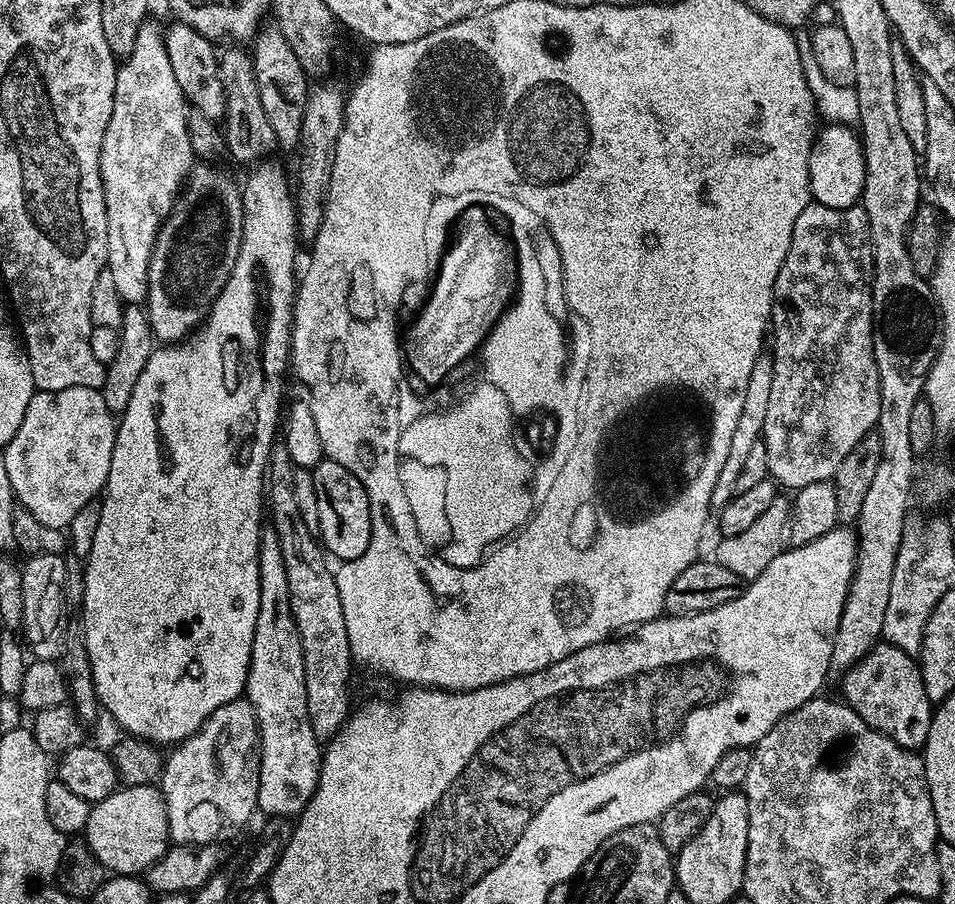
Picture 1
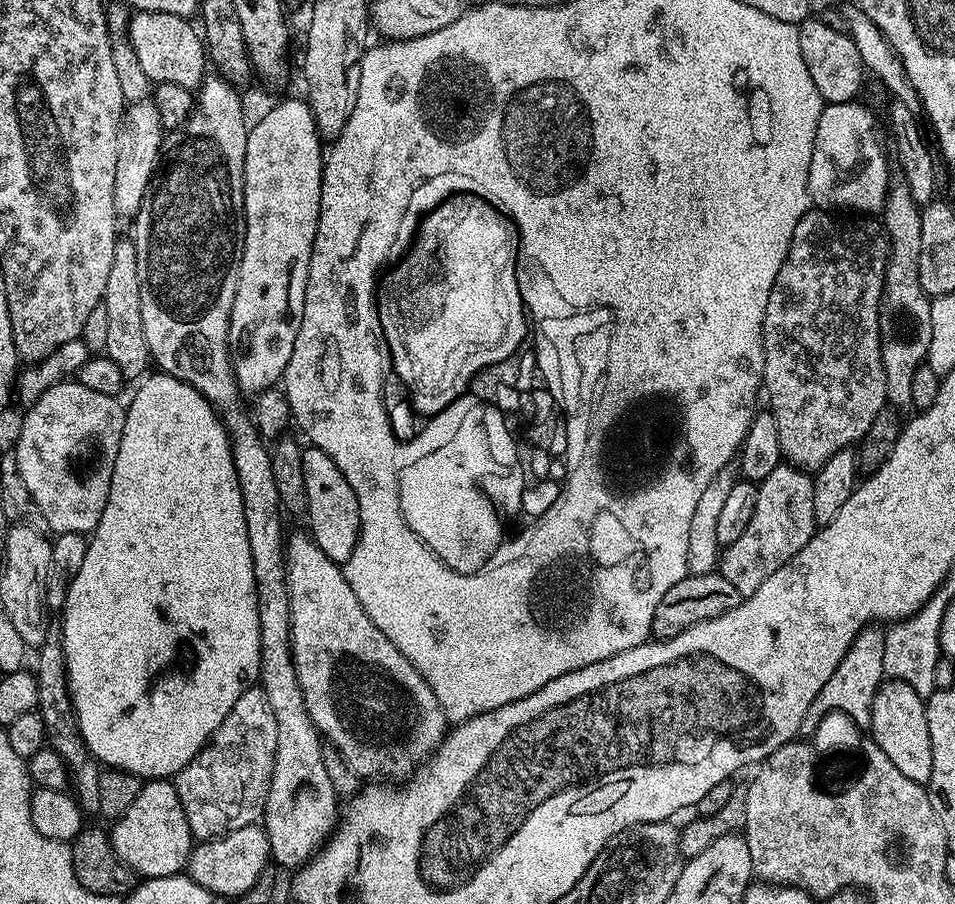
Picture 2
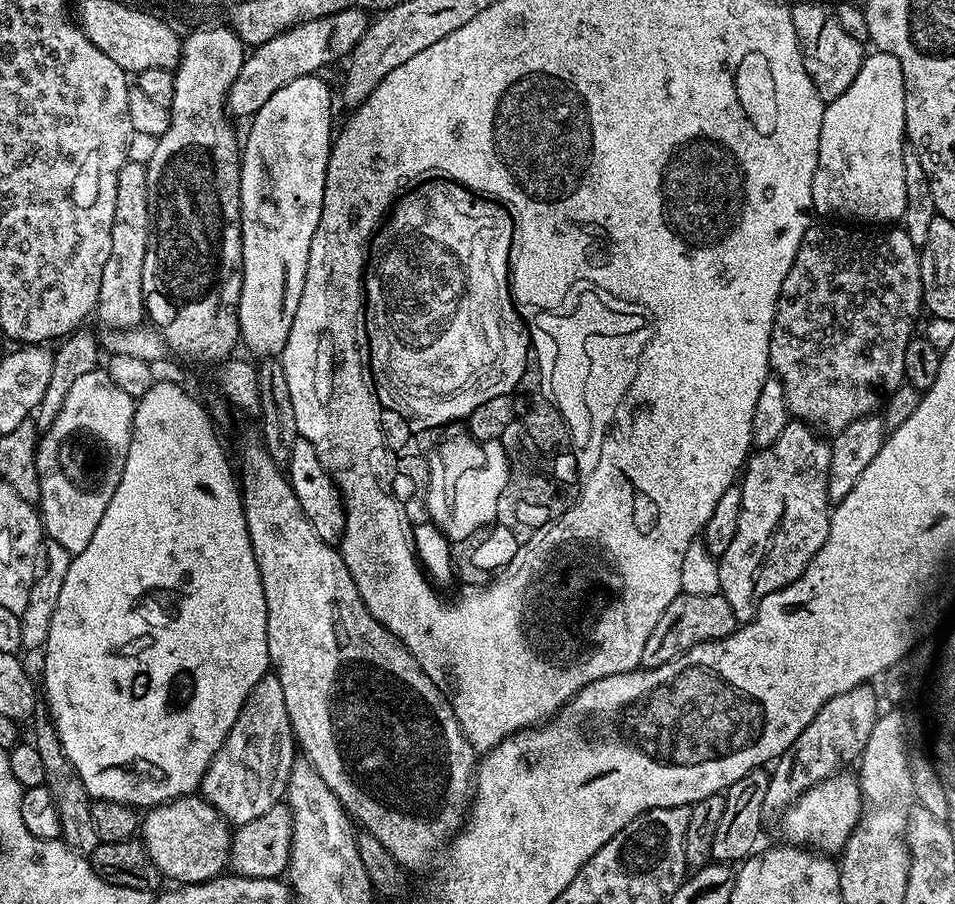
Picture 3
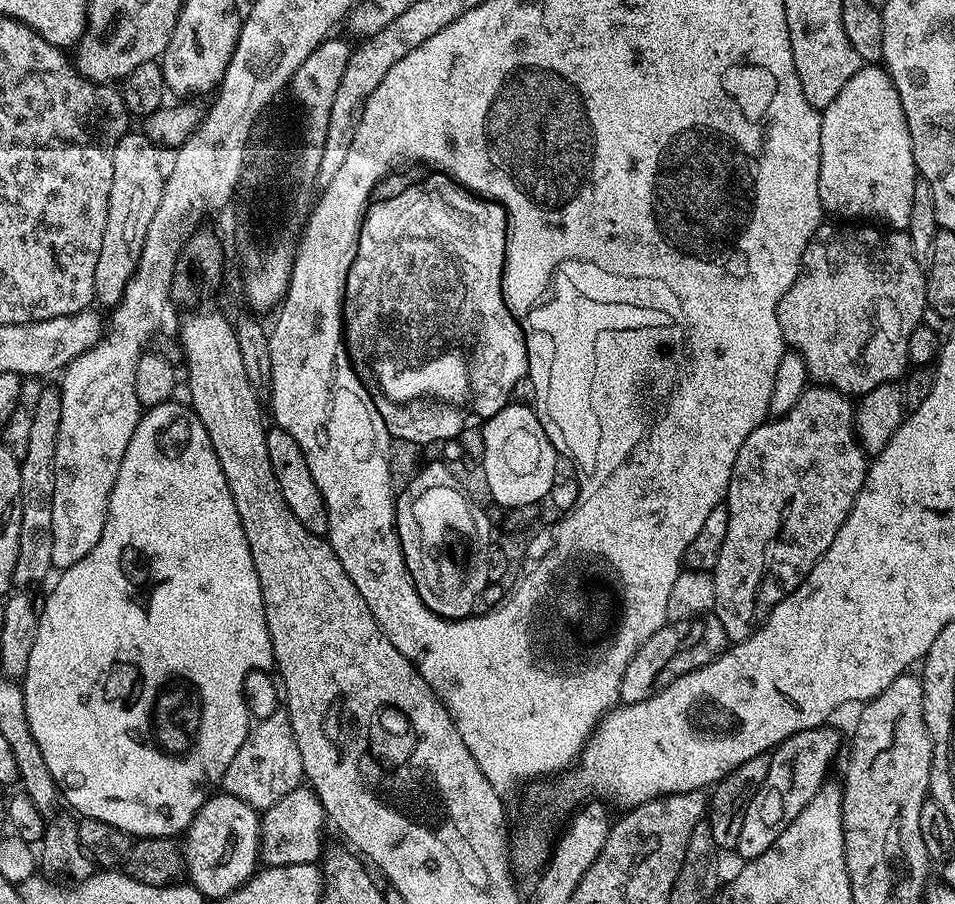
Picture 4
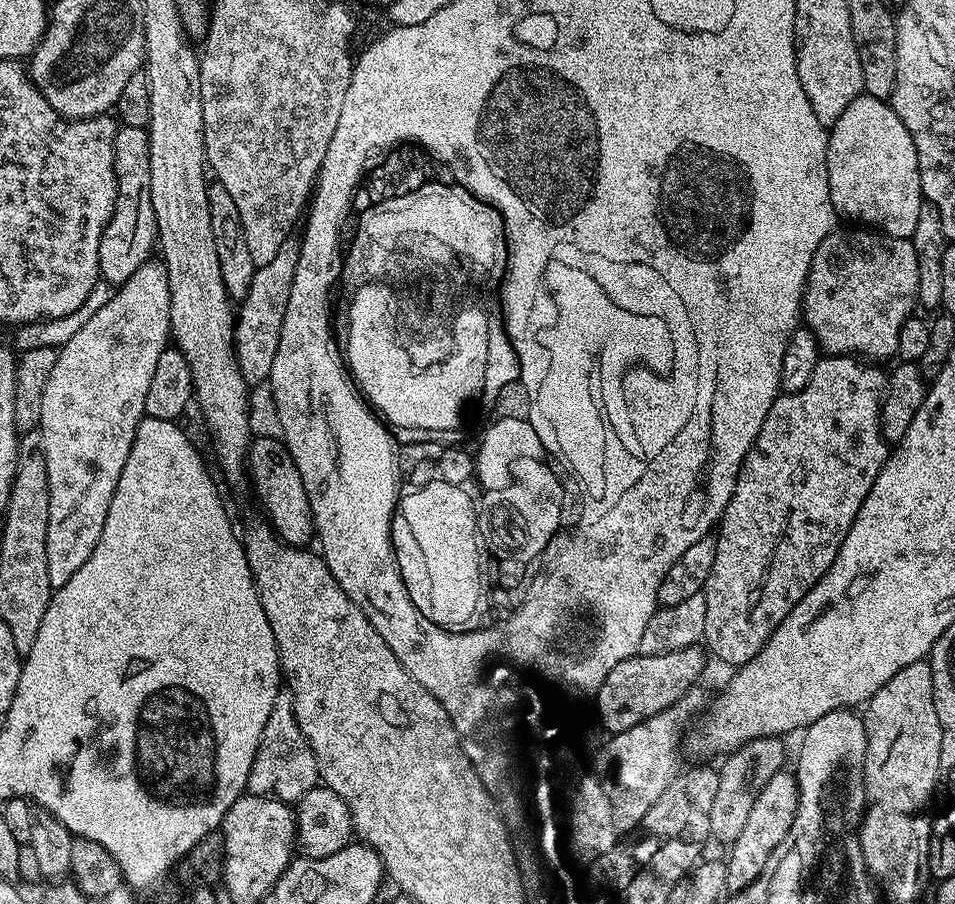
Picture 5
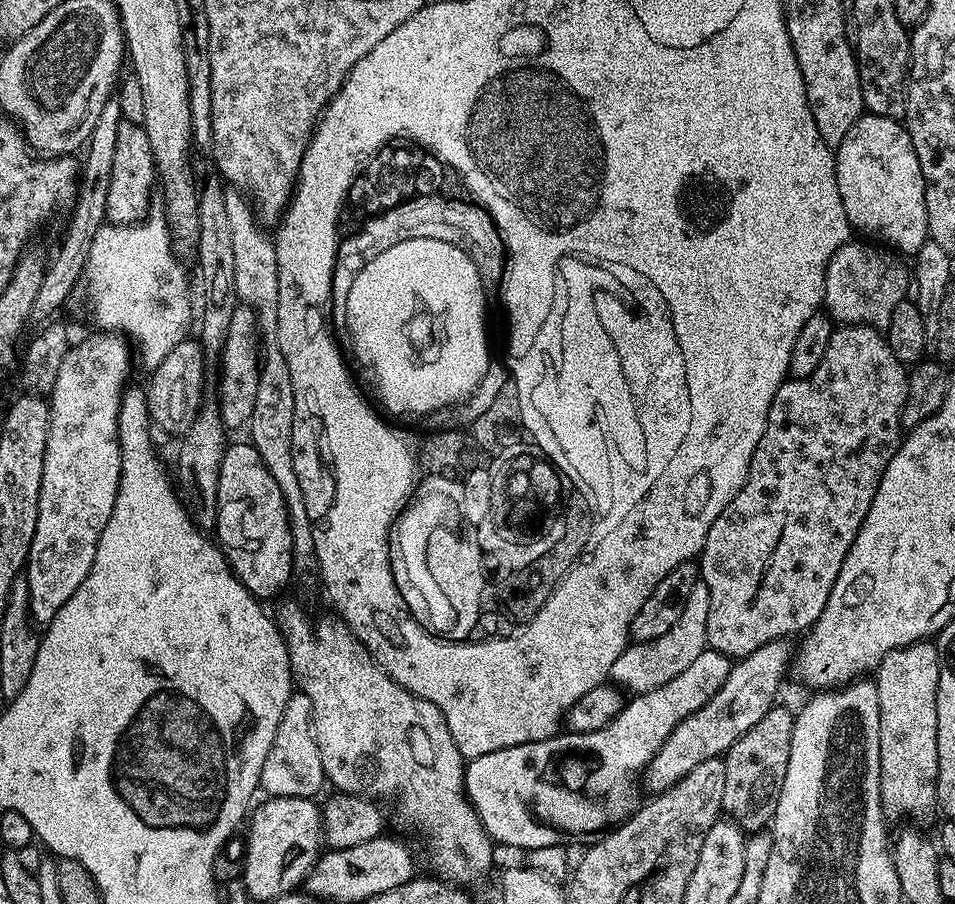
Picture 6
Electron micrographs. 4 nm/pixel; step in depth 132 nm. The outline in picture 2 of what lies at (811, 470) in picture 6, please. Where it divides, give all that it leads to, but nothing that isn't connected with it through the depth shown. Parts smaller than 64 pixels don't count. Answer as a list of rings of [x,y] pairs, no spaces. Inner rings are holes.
[[[781,462],[778,470],[774,470],[767,478],[759,481],[758,487],[760,489],[758,503],[754,506],[754,518],[750,518],[750,526],[746,526],[746,531],[739,536],[738,542],[727,545],[721,551],[718,565],[720,575],[726,578],[726,582],[733,584],[734,590],[738,590],[741,598],[753,596],[758,586],[762,586],[762,582],[766,582],[766,578],[770,578],[774,570],[786,566],[786,562],[795,558],[798,550],[802,550],[802,546],[806,546],[806,542],[810,542],[810,538],[818,531],[814,518],[812,476],[805,469]]]

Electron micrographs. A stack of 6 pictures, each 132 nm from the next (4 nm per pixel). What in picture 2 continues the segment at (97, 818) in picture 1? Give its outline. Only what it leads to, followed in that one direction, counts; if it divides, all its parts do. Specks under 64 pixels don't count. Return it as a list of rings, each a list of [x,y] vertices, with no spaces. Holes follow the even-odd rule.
[[[171,779],[150,780],[141,787],[138,798],[130,802],[130,810],[122,814],[111,825],[110,839],[118,858],[127,868],[131,868],[137,877],[174,876],[185,871],[188,855],[194,847],[194,837],[190,830],[190,822],[186,822],[186,810],[182,810],[182,802],[176,793],[176,785]]]

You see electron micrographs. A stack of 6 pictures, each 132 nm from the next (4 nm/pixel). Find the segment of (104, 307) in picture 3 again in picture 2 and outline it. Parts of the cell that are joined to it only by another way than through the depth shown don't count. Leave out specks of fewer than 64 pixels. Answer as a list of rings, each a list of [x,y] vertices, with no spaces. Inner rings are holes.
[[[120,238],[116,241],[114,262],[110,266],[110,275],[106,278],[102,302],[106,306],[106,319],[110,322],[103,355],[114,361],[118,370],[122,370],[125,381],[139,381],[149,371],[147,368],[152,364],[152,355],[150,346],[146,346],[146,333],[142,330],[142,290],[138,278],[138,254],[131,239]]]

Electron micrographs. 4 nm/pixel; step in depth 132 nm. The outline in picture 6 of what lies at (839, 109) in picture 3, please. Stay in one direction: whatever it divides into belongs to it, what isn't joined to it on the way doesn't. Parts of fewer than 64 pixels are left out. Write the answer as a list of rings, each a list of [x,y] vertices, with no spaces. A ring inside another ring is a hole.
[[[861,114],[858,122],[854,122],[852,129],[842,138],[842,142],[835,145],[834,155],[836,157],[836,181],[838,182],[838,194],[842,198],[842,206],[846,210],[846,218],[849,224],[857,233],[861,232],[861,237],[872,242],[879,242],[897,253],[914,254],[924,243],[930,239],[928,234],[928,211],[926,210],[926,198],[924,197],[924,179],[922,178],[922,166],[918,166],[918,154],[914,154],[914,142],[910,142],[910,134],[900,120],[891,120],[871,114]]]

